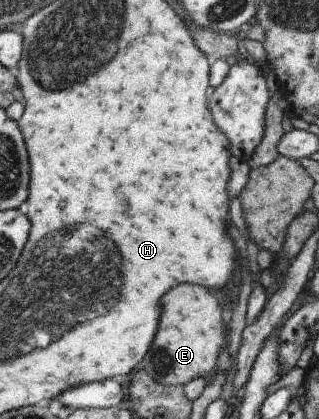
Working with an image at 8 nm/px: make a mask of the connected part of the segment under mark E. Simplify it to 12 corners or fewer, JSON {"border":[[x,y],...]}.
{"border":[[204,285],[166,293],[140,365],[162,385],[212,383],[228,333]]}

